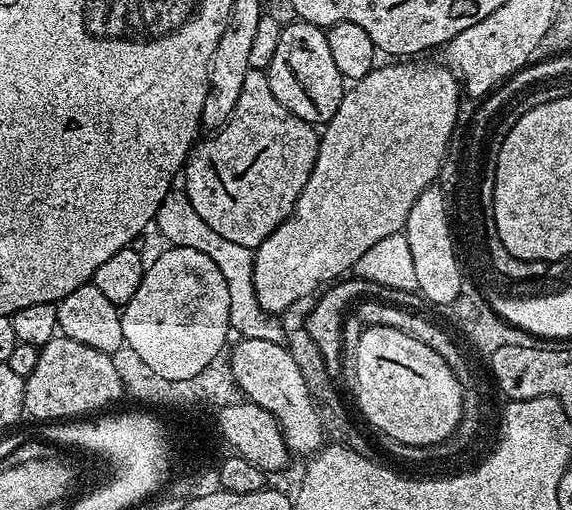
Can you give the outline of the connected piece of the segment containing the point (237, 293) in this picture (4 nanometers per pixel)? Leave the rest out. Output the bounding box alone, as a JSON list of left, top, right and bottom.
[154,189,275,335]

